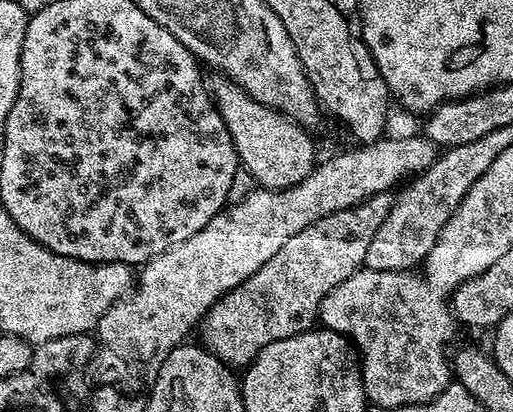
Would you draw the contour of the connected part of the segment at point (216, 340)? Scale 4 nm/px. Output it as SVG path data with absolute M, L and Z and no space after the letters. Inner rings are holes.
M391 192L374 195L369 201L358 203L349 209L334 211L322 219L318 219L310 227L298 231L298 235L290 235L286 243L271 259L266 259L250 279L246 279L238 287L234 287L226 295L222 295L208 308L208 314L198 326L199 340L203 348L217 357L223 365L233 370L243 370L270 343L278 339L290 339L294 335L304 333L317 324L320 316L320 304L338 283L350 279L358 270L365 268L366 247L374 240L378 227L382 227L382 219L390 215L390 207L394 200Z

